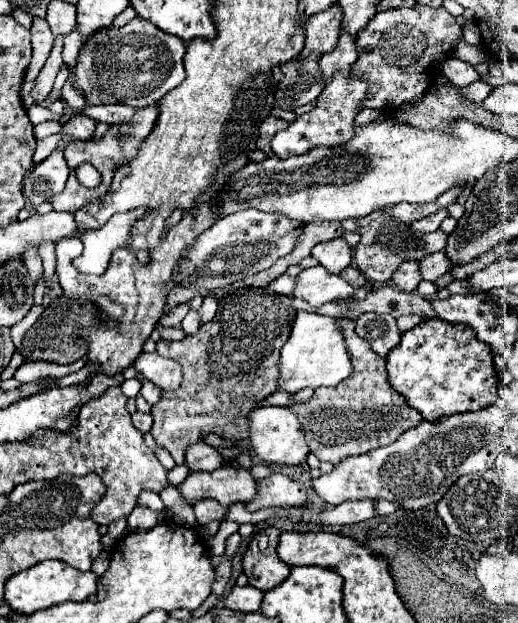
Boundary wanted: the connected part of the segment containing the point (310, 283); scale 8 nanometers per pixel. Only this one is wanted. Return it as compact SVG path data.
M314 266L298 274L296 288L290 296L306 300L312 308L320 308L326 302L348 298L352 296L352 292L354 288L346 280L342 280L340 276L328 276L324 268Z

